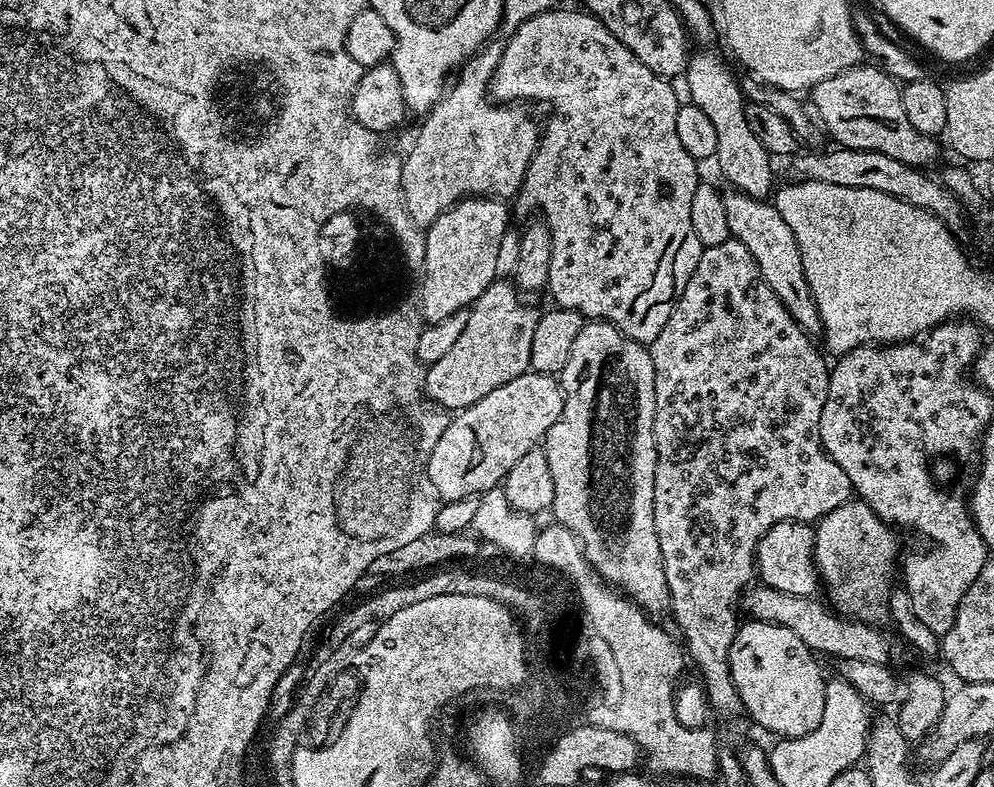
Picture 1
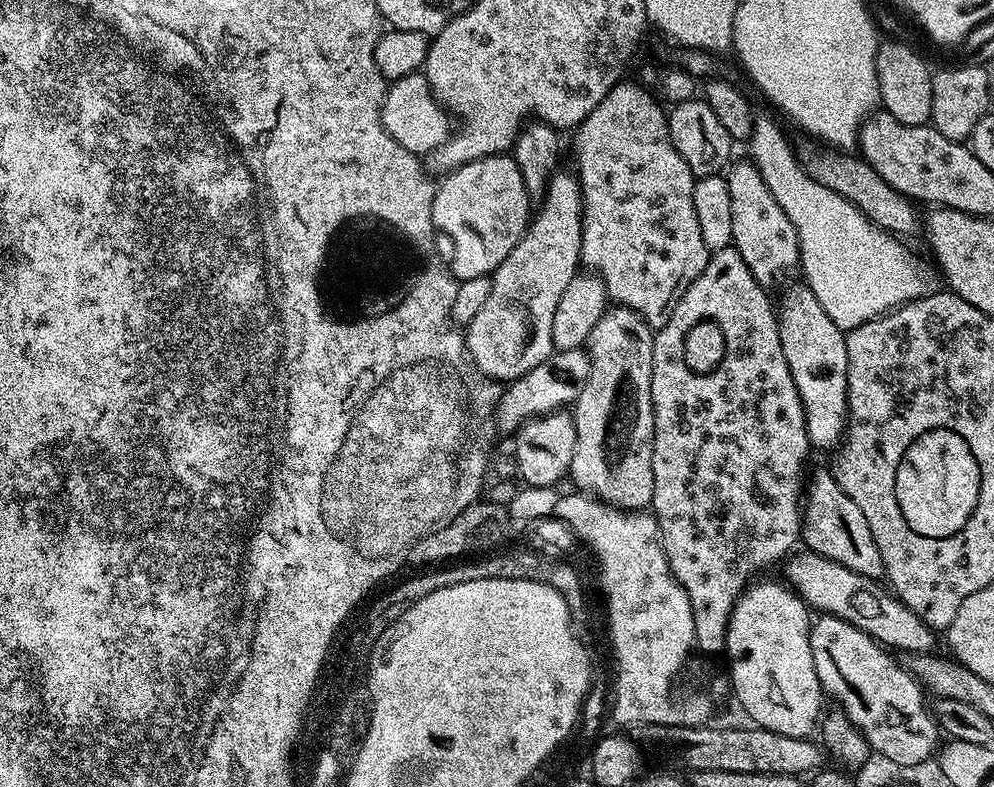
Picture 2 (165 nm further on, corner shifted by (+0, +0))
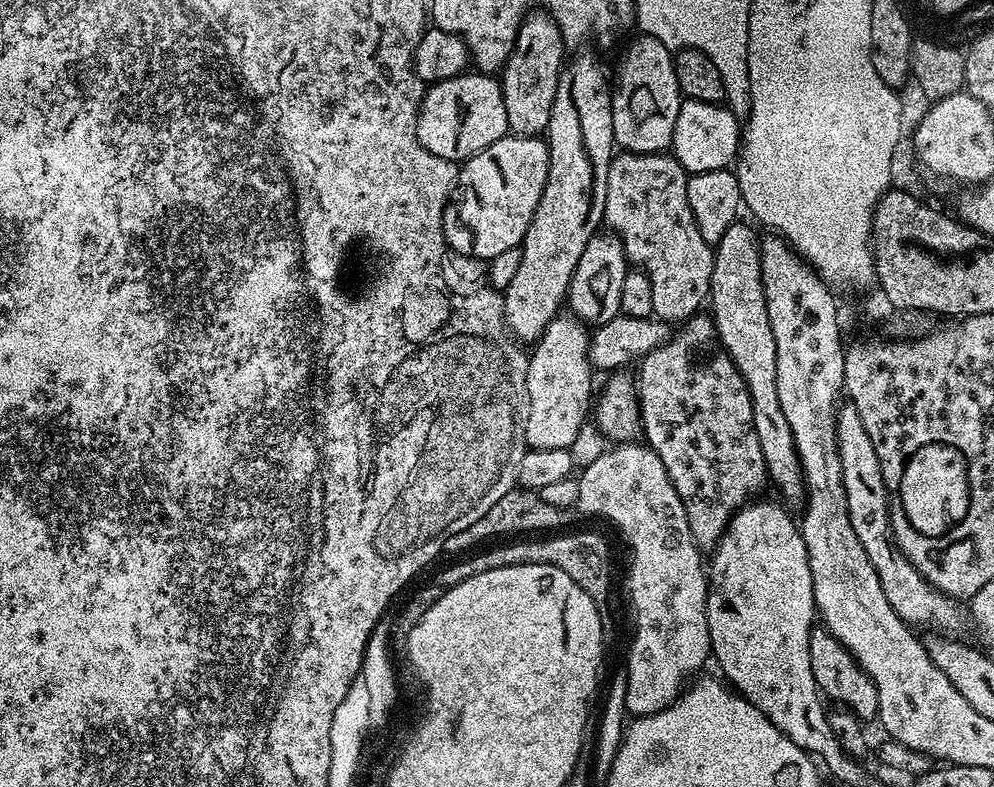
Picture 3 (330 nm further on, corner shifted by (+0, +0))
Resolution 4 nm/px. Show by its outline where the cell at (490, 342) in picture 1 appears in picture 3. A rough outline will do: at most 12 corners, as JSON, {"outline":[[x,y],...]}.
{"outline":[[565,63],[546,186],[502,292],[535,342],[604,224],[616,143],[609,77]]}

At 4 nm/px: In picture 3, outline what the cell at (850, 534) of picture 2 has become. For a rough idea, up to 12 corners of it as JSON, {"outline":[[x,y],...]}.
{"outline":[[760,240],[715,245],[710,315],[752,399],[769,481],[806,496],[778,402],[778,354]]}

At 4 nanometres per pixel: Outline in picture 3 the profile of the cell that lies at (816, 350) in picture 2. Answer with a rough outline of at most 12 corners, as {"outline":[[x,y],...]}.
{"outline":[[850,402],[836,437],[850,526],[909,626],[955,633],[961,605],[892,537],[874,442]]}

